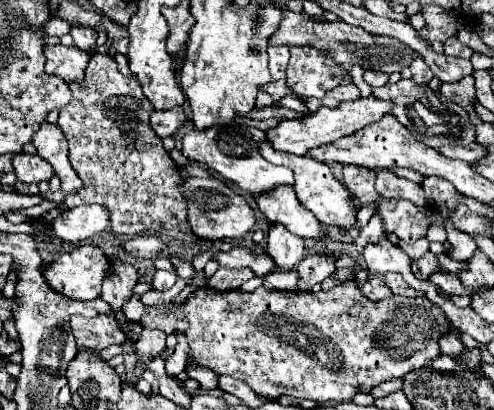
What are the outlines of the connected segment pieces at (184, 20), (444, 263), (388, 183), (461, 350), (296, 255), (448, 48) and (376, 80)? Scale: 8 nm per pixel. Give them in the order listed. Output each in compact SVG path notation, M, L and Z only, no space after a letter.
M177 6L177 8L167 8L163 10L163 16L169 22L169 38L167 38L167 52L171 56L177 56L181 48L185 48L185 42L189 38L189 30L195 24L193 16L189 14L187 6Z
M441 254L441 256L437 256L437 258L439 258L441 266L449 272L459 274L466 268L466 265L463 262L452 260L449 256L445 256L445 254Z
M381 170L377 174L375 188L385 198L407 198L407 200L415 202L415 206L427 206L425 192L421 192L419 184L407 184L407 180L395 176L389 170Z
M451 330L451 334L441 336L441 340L439 340L439 348L441 348L441 354L451 356L453 360L459 358L461 354L465 354L465 350L467 350L467 348L463 346L463 342L461 342L461 334L459 334L457 330Z
M271 224L267 232L267 252L281 270L295 270L305 258L305 240L291 234L283 224Z
M455 36L453 38L447 38L443 42L443 48L445 48L445 54L447 56L459 56L459 58L471 58L473 56L473 50L463 46Z
M367 70L367 72L363 74L363 80L365 80L365 84L369 84L371 88L375 88L375 86L385 86L385 84L389 82L389 76L383 74L383 72L371 72L371 70Z

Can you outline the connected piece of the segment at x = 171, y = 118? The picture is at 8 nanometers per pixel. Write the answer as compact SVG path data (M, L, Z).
M169 108L169 110L153 110L149 124L153 128L153 132L157 134L157 138L167 138L171 136L181 124L185 122L185 112L183 108Z

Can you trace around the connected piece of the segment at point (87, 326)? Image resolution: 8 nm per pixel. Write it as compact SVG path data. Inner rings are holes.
M99 314L95 318L83 318L83 316L71 316L69 320L71 332L77 340L79 350L103 350L113 344L125 344L125 334L119 328L119 322L113 318Z

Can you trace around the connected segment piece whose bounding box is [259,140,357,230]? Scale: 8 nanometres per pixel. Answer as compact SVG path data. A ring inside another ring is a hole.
M267 140L259 146L261 154L265 160L269 160L271 164L277 164L277 166L287 166L295 172L295 184L293 184L293 190L295 190L295 196L297 200L315 214L315 218L321 222L321 224L327 224L327 226L337 226L341 230L351 230L357 226L357 212L351 208L351 192L331 174L329 166L319 162L319 160L313 160L313 158L307 158L307 156L295 156L295 154L283 154L283 152L277 152Z

